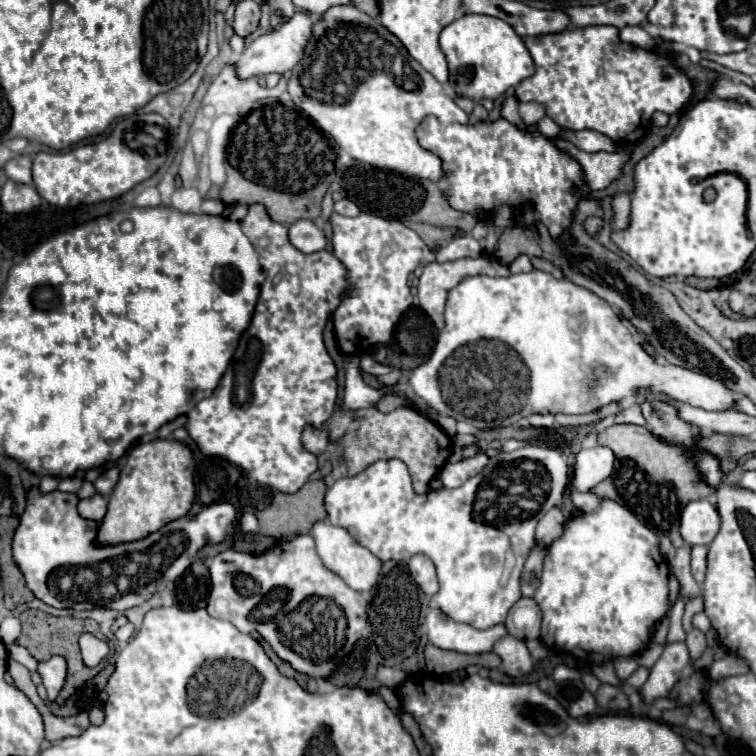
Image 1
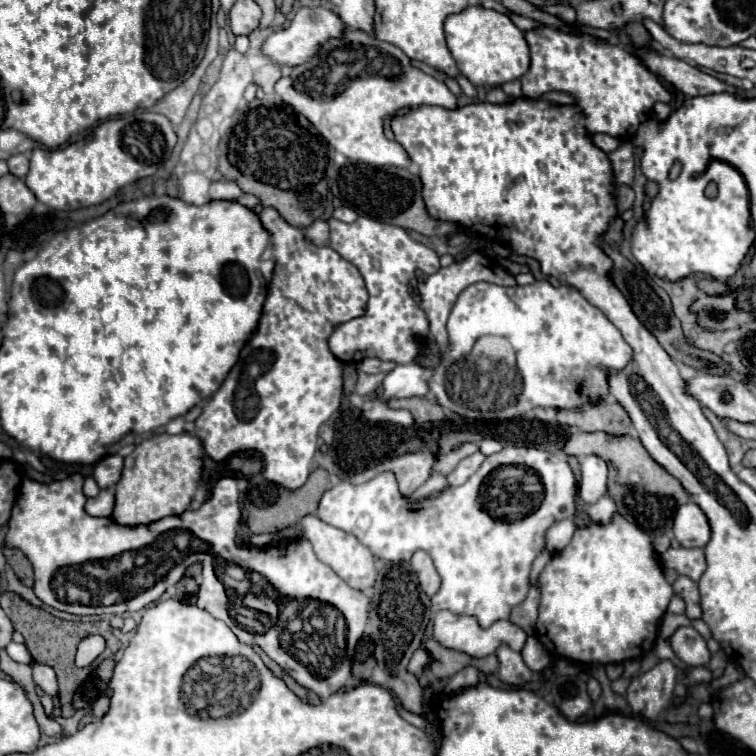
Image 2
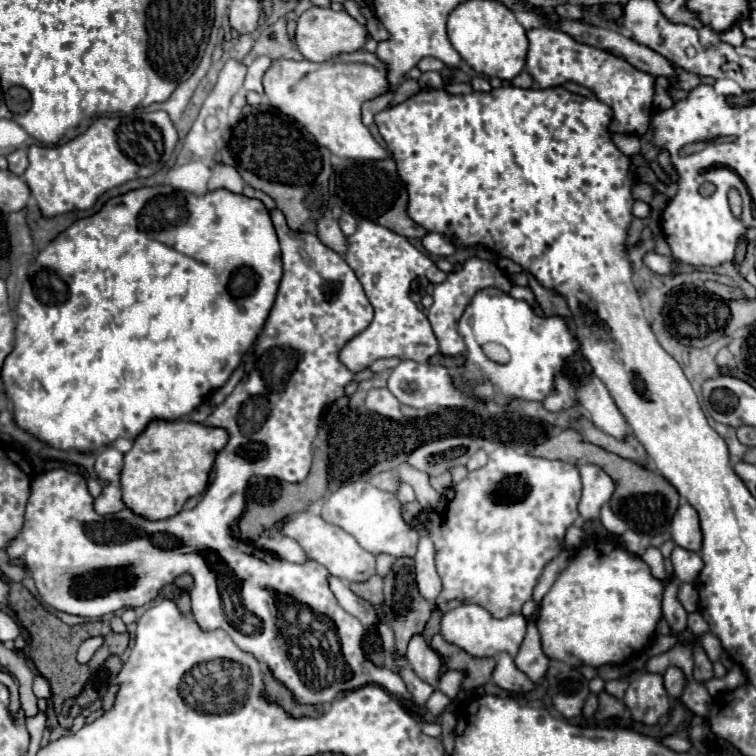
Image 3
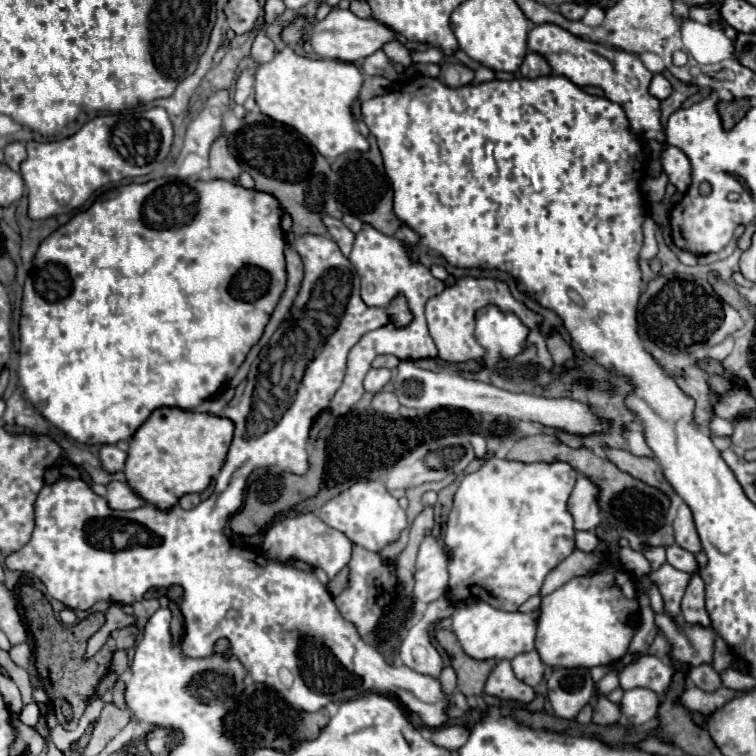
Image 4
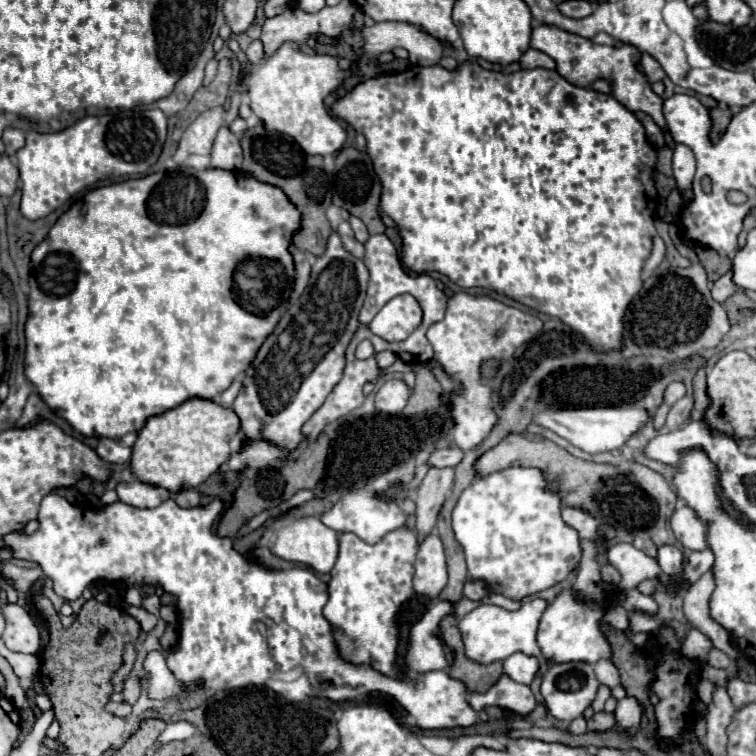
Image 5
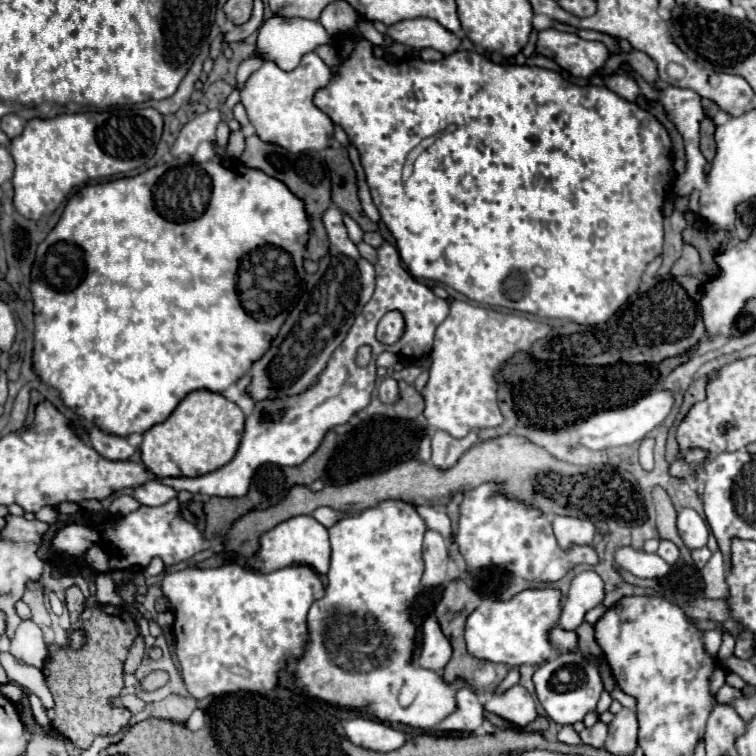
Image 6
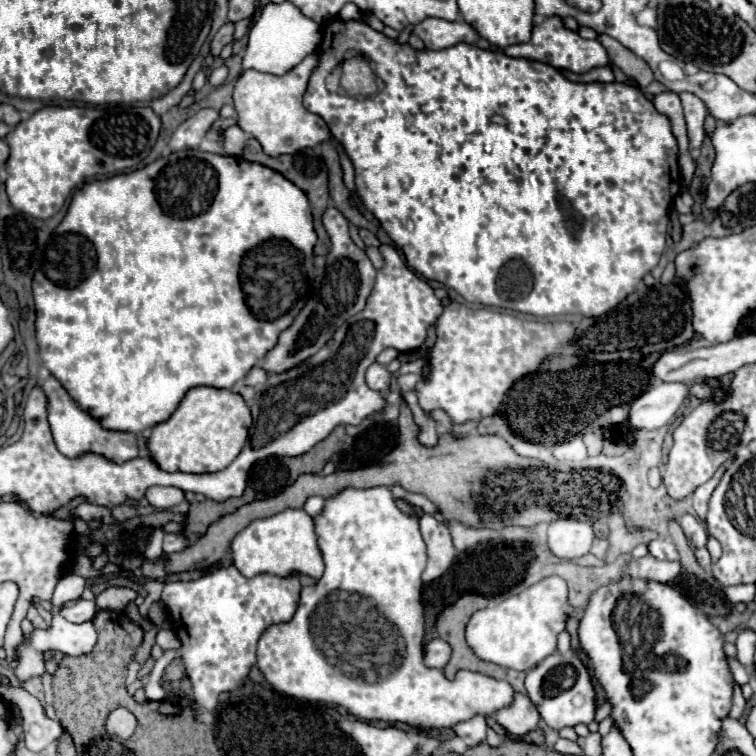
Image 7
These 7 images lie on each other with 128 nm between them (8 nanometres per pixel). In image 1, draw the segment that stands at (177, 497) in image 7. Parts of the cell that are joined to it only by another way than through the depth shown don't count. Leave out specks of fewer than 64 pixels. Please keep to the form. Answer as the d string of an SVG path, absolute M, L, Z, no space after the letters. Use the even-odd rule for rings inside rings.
M102 494L80 500L80 504L78 504L80 516L84 516L88 520L96 520L96 522L102 522L102 518L106 516L106 510L108 510L108 498Z

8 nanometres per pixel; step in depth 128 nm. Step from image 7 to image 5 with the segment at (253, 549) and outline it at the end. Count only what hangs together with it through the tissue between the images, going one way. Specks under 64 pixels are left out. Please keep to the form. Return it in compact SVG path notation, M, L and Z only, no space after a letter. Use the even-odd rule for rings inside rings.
M306 516L294 522L286 522L284 526L276 528L268 540L268 548L274 556L284 558L288 562L298 562L314 568L316 572L330 572L336 562L338 552L338 534L324 526L316 516Z

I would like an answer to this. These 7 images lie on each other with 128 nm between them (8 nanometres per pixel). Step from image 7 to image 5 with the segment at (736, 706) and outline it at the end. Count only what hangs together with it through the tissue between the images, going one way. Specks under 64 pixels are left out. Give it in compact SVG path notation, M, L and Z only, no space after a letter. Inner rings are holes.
M700 680L698 682L698 696L702 702L710 702L712 700L712 694L714 694L714 684L710 680Z

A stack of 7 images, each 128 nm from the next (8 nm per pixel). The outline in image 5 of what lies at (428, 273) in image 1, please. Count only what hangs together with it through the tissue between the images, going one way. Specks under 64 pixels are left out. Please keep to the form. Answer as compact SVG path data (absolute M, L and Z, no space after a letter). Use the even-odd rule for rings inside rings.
M464 292L454 294L448 300L448 310L442 322L434 324L428 330L428 340L434 348L434 360L442 370L456 382L456 388L450 392L448 414L452 420L454 442L462 450L478 446L490 430L500 422L490 402L490 388L482 382L480 366L488 358L500 358L500 354L514 354L524 342L536 336L542 328L542 320L534 314L526 314L518 308L510 308L492 298L476 298Z

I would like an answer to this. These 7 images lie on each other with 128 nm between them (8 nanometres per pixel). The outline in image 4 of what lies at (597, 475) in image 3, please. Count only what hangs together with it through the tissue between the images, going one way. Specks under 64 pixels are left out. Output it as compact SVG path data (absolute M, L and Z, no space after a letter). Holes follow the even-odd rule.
M578 476L578 482L568 500L568 512L574 518L576 530L594 530L600 524L596 492L598 488L586 476Z

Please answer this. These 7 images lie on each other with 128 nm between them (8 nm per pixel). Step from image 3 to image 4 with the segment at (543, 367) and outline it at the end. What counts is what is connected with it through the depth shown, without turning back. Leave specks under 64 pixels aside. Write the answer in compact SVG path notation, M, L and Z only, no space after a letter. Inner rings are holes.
M486 306L476 314L476 340L486 348L486 364L510 366L504 362L524 350L528 328L510 312L504 314L496 306Z

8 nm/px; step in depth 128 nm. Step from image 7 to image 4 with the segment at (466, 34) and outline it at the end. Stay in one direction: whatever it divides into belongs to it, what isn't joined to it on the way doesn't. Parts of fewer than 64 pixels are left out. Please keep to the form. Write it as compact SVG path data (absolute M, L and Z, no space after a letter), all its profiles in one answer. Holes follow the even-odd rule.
M334 8L324 20L314 24L310 30L310 42L318 56L336 58L344 62L356 62L368 58L376 50L382 50L382 46L392 40L396 40L396 32L390 26L380 24L376 20L360 20L350 10L340 10L340 8Z

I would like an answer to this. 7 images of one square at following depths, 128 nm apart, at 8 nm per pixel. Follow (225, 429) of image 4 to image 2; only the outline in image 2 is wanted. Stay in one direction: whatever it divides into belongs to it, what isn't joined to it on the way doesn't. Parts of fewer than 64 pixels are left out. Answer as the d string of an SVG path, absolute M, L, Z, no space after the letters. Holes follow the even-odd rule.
M154 434L134 446L132 454L124 458L124 472L116 484L114 520L128 526L156 522L164 516L182 514L198 488L202 476L204 448L202 442L188 434Z

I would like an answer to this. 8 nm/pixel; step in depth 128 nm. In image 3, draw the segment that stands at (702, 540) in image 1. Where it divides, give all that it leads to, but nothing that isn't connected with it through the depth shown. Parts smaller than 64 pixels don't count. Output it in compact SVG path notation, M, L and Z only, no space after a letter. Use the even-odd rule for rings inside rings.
M682 502L672 518L672 538L678 546L686 550L700 552L702 548L702 532L698 524L698 514L688 502Z

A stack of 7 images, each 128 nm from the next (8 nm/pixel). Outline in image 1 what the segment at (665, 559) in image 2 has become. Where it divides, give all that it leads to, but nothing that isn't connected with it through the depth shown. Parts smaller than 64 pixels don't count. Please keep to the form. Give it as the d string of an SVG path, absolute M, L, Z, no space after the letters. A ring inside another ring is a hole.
M692 546L690 550L690 564L692 564L692 576L698 584L704 582L704 574L706 574L706 554L708 548L706 546Z

